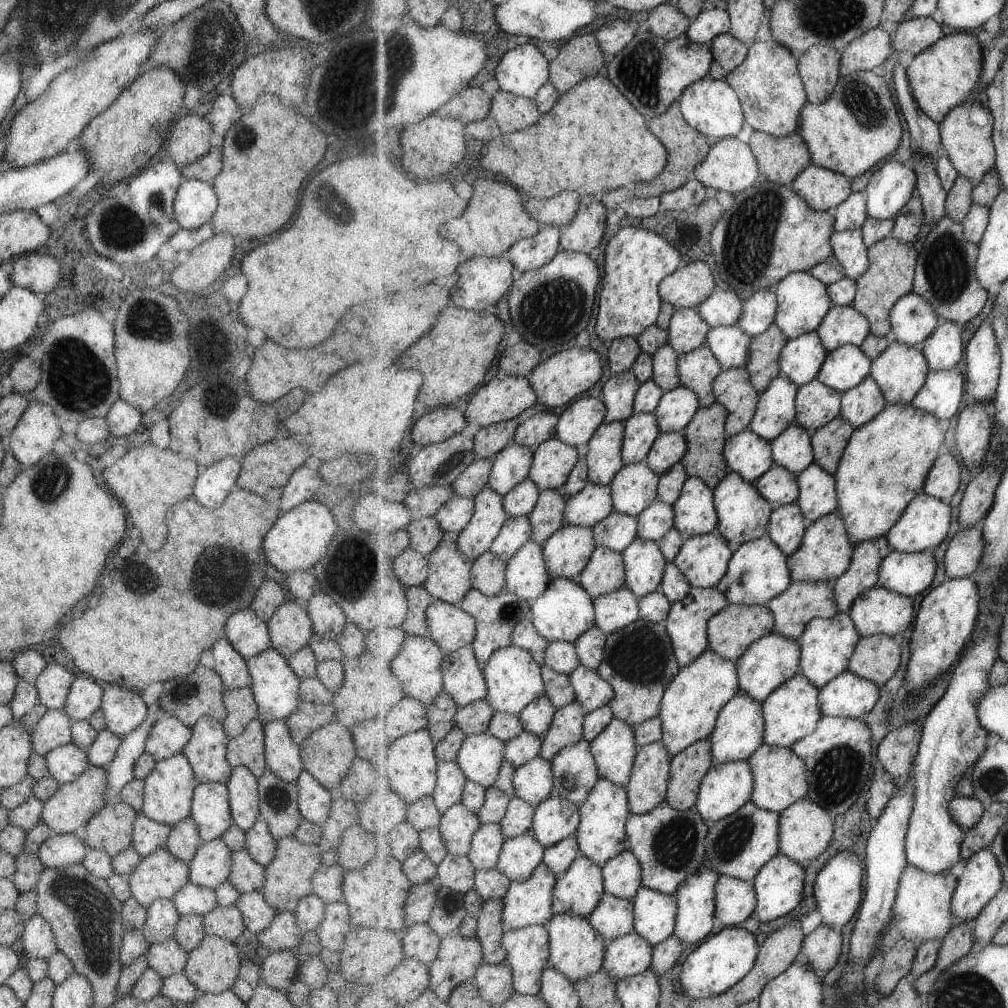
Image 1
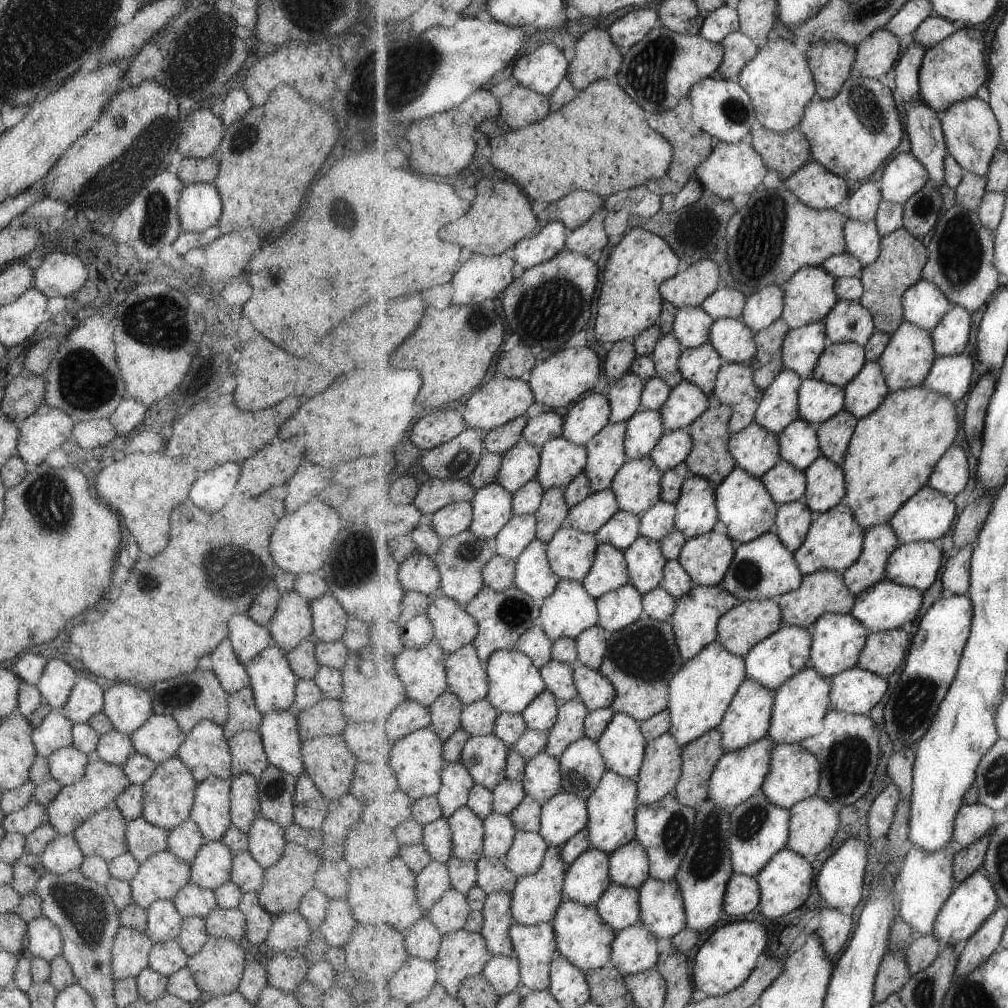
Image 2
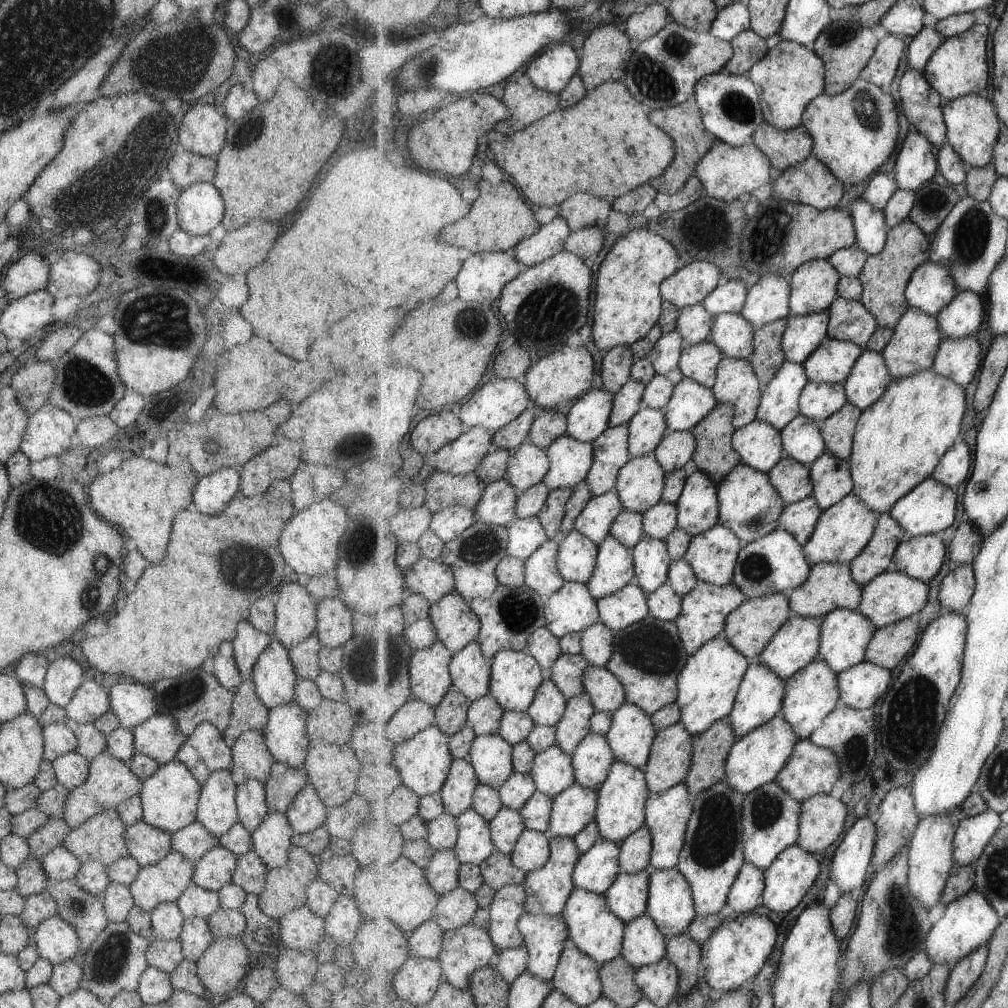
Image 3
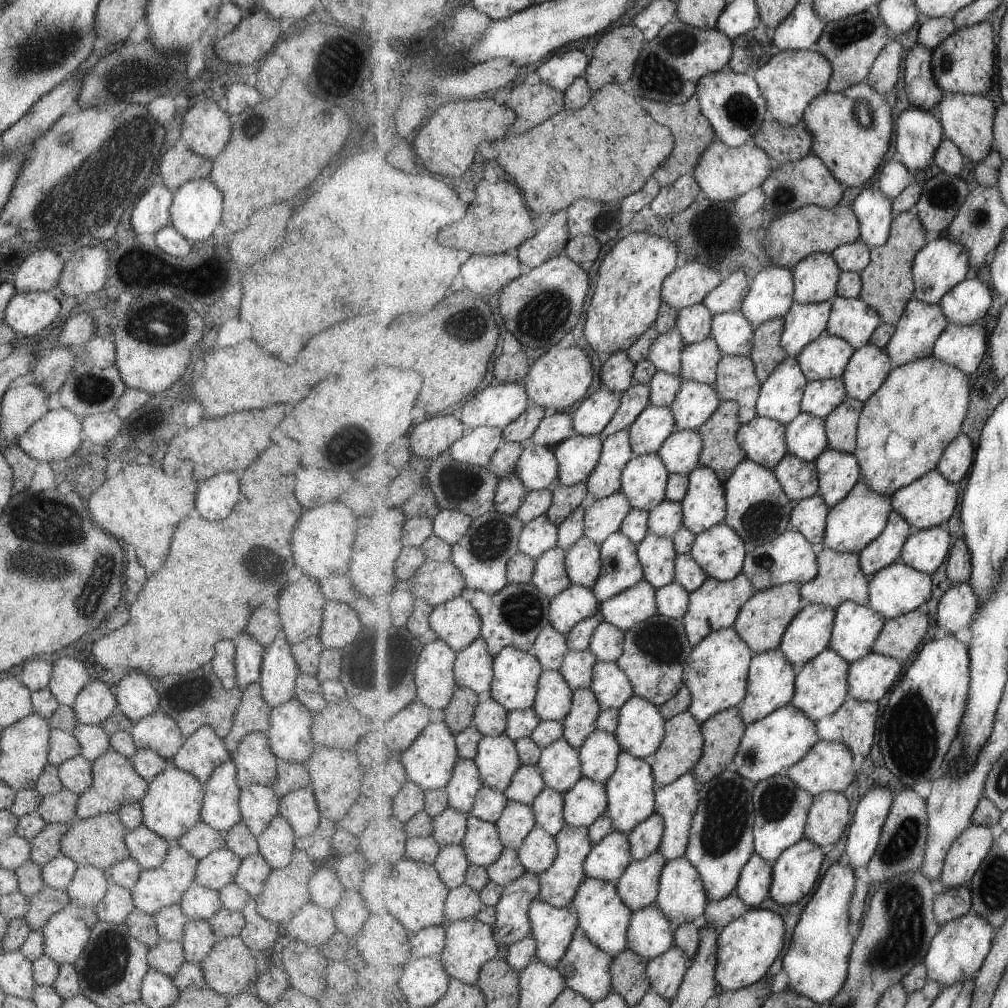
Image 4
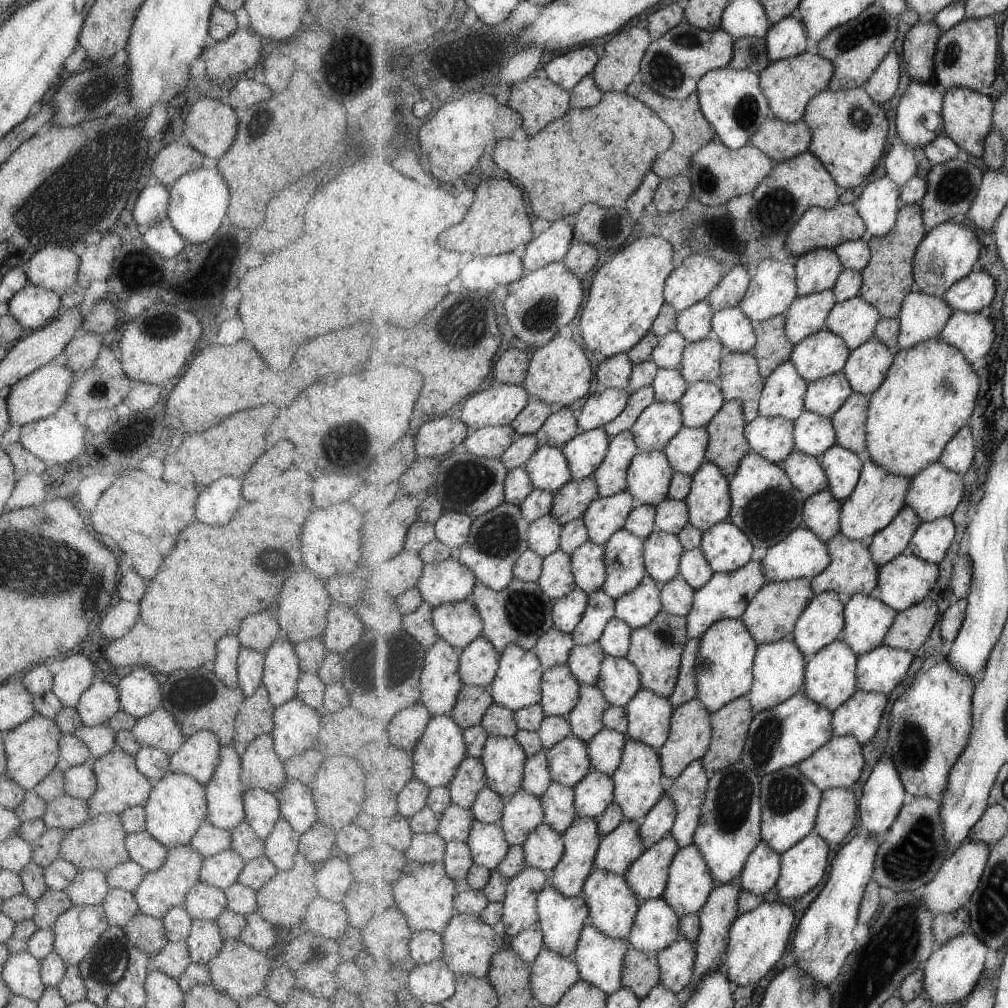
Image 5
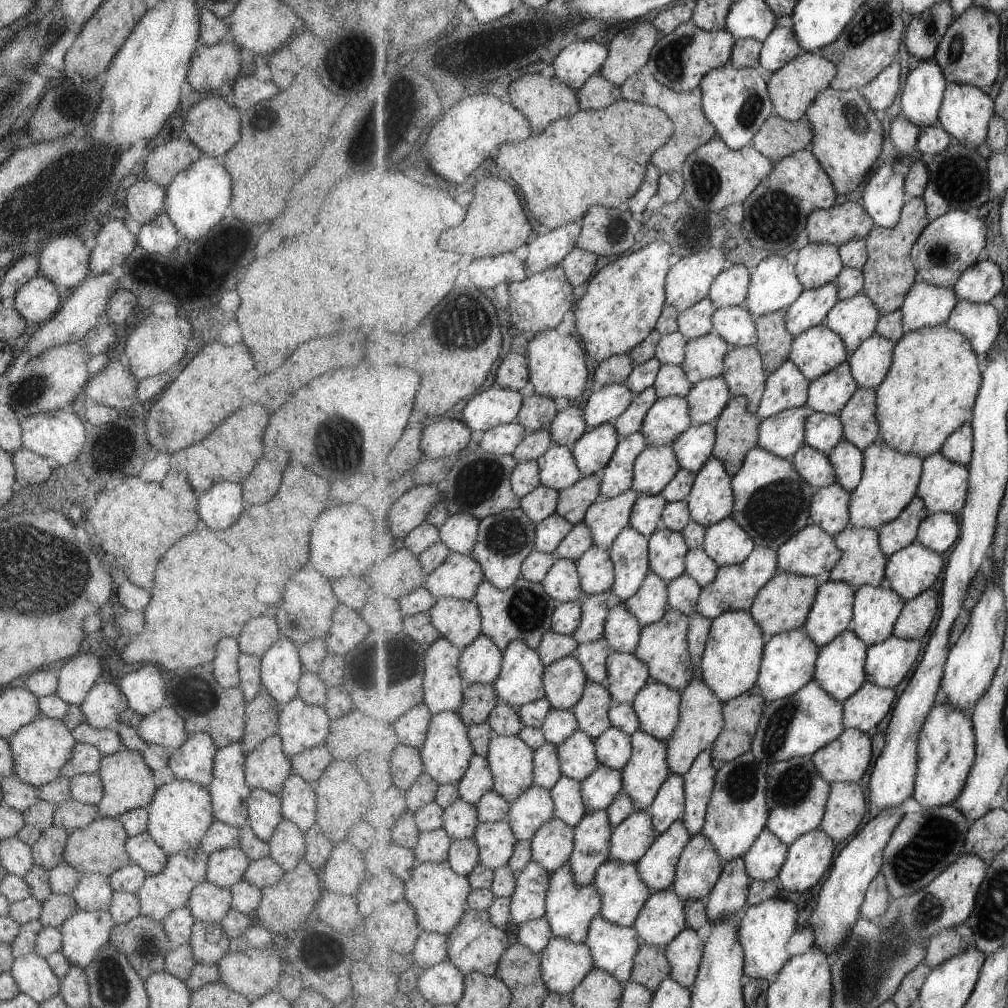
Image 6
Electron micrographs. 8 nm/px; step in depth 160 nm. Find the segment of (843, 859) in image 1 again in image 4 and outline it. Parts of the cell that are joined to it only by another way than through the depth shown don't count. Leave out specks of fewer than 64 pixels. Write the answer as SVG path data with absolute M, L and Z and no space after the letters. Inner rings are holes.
M876 785L858 802L843 855L856 872L867 869L875 856L895 797L891 788Z

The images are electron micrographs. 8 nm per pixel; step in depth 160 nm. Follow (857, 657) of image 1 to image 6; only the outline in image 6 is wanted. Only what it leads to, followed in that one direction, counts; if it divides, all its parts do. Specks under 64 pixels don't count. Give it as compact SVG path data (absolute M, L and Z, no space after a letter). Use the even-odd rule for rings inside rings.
M931 587L917 598L906 601L894 635L909 640L925 638L937 614L939 614L939 594Z

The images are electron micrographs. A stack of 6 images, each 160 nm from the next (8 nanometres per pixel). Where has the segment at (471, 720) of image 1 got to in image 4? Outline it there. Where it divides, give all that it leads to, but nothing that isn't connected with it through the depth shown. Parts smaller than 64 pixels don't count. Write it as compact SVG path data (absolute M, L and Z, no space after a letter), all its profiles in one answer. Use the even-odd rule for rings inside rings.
M487 695L477 707L474 724L485 737L498 737L508 728L508 713L500 702Z

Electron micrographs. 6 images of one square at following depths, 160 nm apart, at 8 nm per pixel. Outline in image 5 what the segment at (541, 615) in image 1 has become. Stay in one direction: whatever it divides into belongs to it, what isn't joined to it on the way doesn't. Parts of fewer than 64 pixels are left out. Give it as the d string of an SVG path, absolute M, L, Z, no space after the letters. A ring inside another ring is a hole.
M577 586L569 596L556 601L553 607L554 628L572 633L588 609L590 594Z

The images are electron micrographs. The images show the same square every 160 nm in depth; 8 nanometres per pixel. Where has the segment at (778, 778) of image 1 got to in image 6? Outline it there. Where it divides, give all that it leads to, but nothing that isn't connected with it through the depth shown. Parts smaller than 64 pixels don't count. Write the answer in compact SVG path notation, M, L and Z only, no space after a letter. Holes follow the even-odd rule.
M846 728L836 741L820 748L812 756L819 774L831 785L859 782L873 762L871 735L859 729Z

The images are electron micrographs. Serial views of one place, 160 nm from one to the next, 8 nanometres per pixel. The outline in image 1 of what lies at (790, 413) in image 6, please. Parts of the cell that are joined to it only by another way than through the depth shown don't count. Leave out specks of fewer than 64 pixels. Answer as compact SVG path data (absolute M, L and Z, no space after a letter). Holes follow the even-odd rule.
M751 428L728 437L724 457L729 470L755 484L776 463L772 457L772 442Z

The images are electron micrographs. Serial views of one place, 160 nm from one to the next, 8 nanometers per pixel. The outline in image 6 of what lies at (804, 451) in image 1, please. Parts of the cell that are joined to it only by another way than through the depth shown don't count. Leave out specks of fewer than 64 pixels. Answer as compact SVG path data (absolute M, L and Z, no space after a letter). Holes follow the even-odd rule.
M811 412L807 417L806 444L830 455L845 440L844 428L839 414Z

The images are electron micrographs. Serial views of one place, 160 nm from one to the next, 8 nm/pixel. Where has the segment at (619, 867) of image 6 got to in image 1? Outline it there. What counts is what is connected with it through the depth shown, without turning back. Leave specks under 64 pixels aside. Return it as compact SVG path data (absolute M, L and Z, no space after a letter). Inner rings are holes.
M555 913L547 925L550 934L550 955L548 966L560 970L573 982L590 977L604 968L609 941L589 920L575 913Z

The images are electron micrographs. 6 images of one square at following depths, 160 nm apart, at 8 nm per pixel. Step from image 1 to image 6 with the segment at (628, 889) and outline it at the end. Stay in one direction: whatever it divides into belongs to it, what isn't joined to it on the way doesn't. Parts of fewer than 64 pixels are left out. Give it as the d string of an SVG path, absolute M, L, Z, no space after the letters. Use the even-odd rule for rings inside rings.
M671 773L649 811L657 832L663 834L676 821L682 820L686 807L686 780L684 775Z

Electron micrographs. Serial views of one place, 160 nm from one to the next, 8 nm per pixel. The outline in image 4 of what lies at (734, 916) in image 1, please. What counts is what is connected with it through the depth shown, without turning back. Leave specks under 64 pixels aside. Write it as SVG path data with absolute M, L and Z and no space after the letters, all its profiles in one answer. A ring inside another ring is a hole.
M755 852L742 870L736 893L752 908L759 908L770 896L773 871L773 863Z

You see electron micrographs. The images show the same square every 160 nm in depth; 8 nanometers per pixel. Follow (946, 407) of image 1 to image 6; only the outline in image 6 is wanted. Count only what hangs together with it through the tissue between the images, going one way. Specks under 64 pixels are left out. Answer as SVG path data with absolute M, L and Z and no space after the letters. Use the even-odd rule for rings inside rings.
M960 300L946 323L953 330L965 334L979 354L991 351L1001 332L999 310L989 303Z

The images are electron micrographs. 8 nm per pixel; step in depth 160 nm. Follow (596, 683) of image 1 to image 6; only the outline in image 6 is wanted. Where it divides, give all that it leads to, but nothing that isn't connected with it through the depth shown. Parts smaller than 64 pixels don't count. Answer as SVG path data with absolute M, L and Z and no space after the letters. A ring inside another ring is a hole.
M613 650L608 661L607 688L615 702L631 703L651 680L650 668L635 653Z

